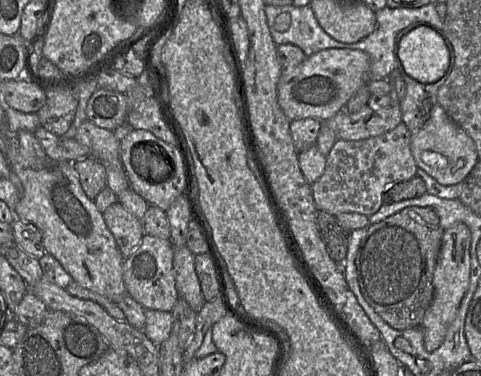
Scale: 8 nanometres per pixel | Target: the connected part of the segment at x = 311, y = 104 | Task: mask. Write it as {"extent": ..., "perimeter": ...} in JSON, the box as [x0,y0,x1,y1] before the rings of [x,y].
{"extent":[277,48,370,121],"perimeter":[[[331,48],[307,57],[294,68],[284,68],[277,84],[278,103],[287,118],[292,120],[316,118],[326,121],[342,111],[348,100],[370,80],[370,60],[361,50]]]}

